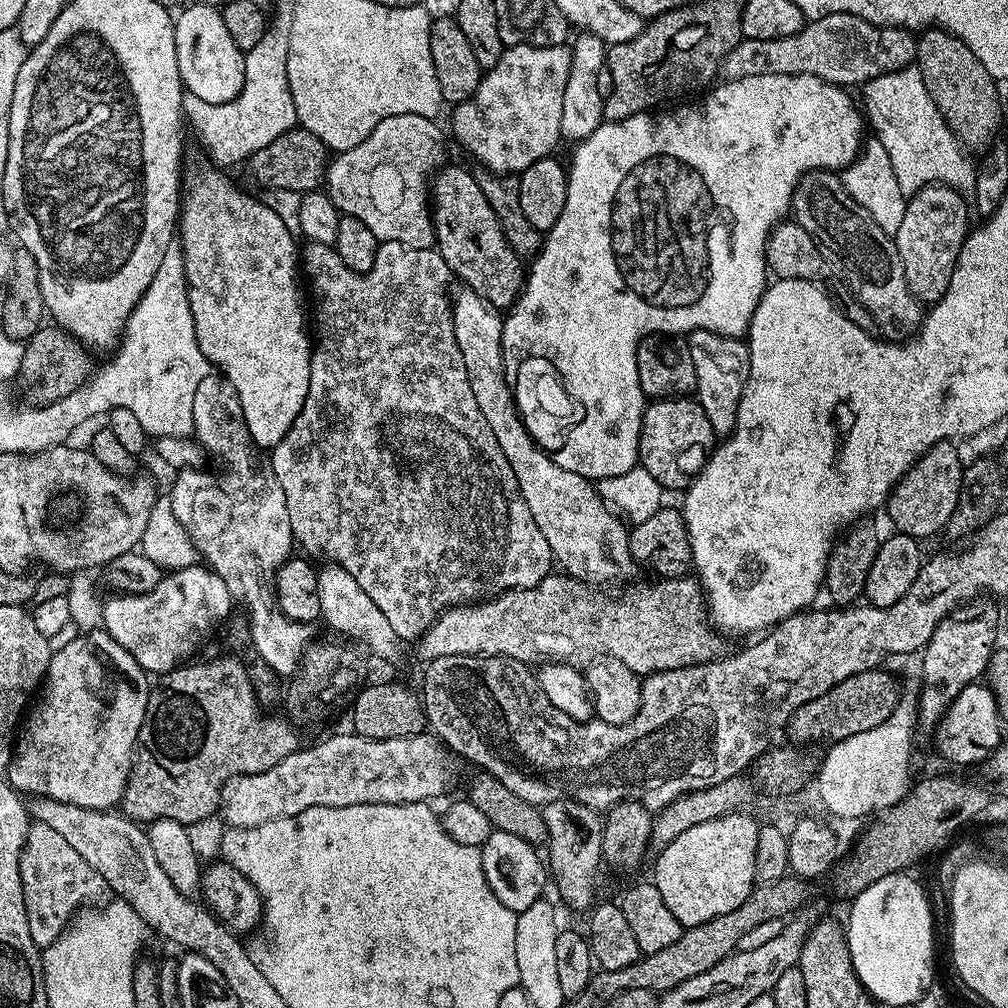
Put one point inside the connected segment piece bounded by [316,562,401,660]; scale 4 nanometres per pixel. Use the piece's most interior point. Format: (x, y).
(347, 608)

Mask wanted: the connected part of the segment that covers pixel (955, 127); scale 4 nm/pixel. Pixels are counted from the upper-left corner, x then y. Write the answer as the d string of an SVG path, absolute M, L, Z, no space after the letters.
M929 26L919 33L914 64L920 69L922 82L926 82L934 106L938 106L961 145L968 150L973 148L976 152L987 153L993 147L996 123L1000 120L1000 96L996 93L997 81L992 79L986 66L974 58L974 50L954 34Z

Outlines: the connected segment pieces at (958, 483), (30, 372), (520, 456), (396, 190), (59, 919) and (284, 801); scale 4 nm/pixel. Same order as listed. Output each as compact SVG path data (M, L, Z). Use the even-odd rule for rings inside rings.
M939 440L893 488L886 501L886 513L888 512L896 532L926 540L945 529L958 506L966 467L965 461L960 461L960 452L956 447L953 441Z
M59 326L40 327L24 344L24 357L18 375L33 405L53 404L66 394L74 394L93 375L93 353Z
M471 290L463 291L454 296L451 305L452 329L466 362L478 410L482 410L482 418L486 418L486 426L494 430L494 438L498 438L498 446L502 446L502 454L506 454L506 462L510 462L518 478L522 498L526 498L526 506L530 506L538 530L542 530L546 542L550 542L555 563L573 578L599 586L607 585L607 580L630 575L634 561L625 521L605 504L593 481L562 470L526 431L504 375L504 355L500 353L501 317L496 317L497 309L491 307L484 296Z
M394 114L394 118L382 118L374 130L358 146L335 153L328 161L323 187L334 206L345 216L358 218L370 226L377 240L398 242L411 248L432 248L436 244L433 209L430 207L430 177L444 168L444 132L431 116L418 114Z
M29 823L20 855L20 874L30 938L34 938L36 947L41 950L49 948L63 934L81 909L99 905L105 899L103 878L74 846L70 846L70 842L66 842L66 838L62 838L62 834L45 824Z
M347 734L348 736L332 736L329 740L324 740L321 744L316 744L313 748L297 747L294 754L290 754L286 758L282 758L282 762L278 762L278 766L270 766L270 770L262 770L262 774L246 774L245 776L233 776L229 780L225 788L220 792L219 815L224 815L225 825L228 828L253 828L260 826L262 822L270 822L278 818L286 818L287 816L297 816L302 814L302 810L310 810L314 806L330 806L337 808L338 806L362 806L363 804L423 804L432 802L435 796L443 794L447 788L452 788L456 784L456 779L460 776L460 768L457 757L452 749L440 743L435 736L431 734L421 734L419 736L403 736L402 738L386 738L379 740L378 738L366 738L365 736L357 736L355 734Z

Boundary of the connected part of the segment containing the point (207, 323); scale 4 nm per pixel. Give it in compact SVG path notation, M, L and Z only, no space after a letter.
M211 163L198 165L183 173L182 176L182 207L178 221L178 237L181 242L185 258L185 282L188 287L190 311L194 314L194 334L198 338L198 346L207 358L209 365L217 373L226 377L238 392L238 399L242 402L242 411L246 418L246 427L250 430L253 443L261 450L271 450L282 438L286 438L286 430L294 426L294 418L302 410L302 402L306 402L306 394L310 390L310 362L312 361L313 345L310 343L310 328L304 325L304 300L300 297L298 276L298 244L293 229L270 208L263 199L255 198L248 192L243 192L230 177L227 171L213 166Z

